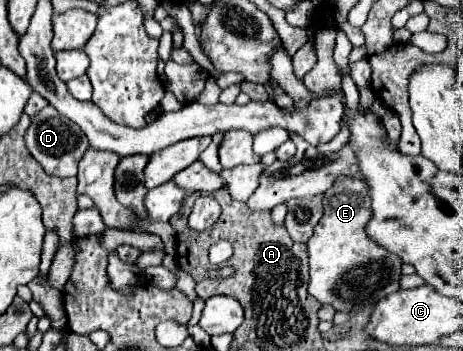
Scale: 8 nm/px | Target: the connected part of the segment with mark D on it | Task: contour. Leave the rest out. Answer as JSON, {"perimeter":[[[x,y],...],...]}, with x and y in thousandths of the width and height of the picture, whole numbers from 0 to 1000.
{"perimeter":[[[93,308],[84,325],[67,336],[67,359],[54,382],[54,410],[67,444],[93,473],[93,484],[127,507],[166,501],[166,467],[179,433],[192,422],[192,405],[184,382],[175,382],[175,365],[158,342],[132,330],[119,308]]]}

